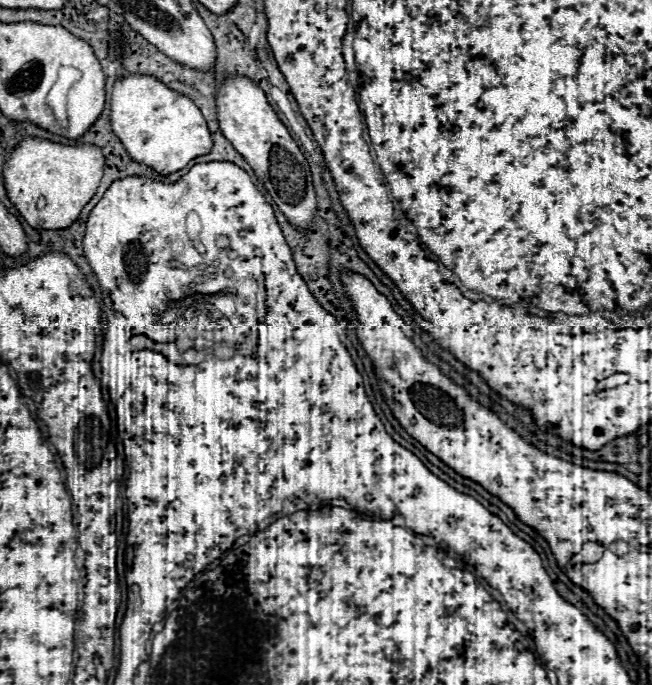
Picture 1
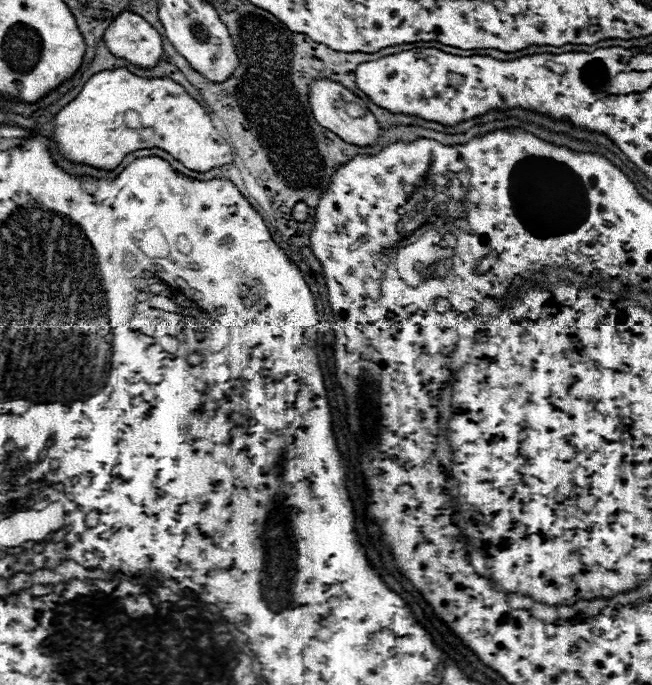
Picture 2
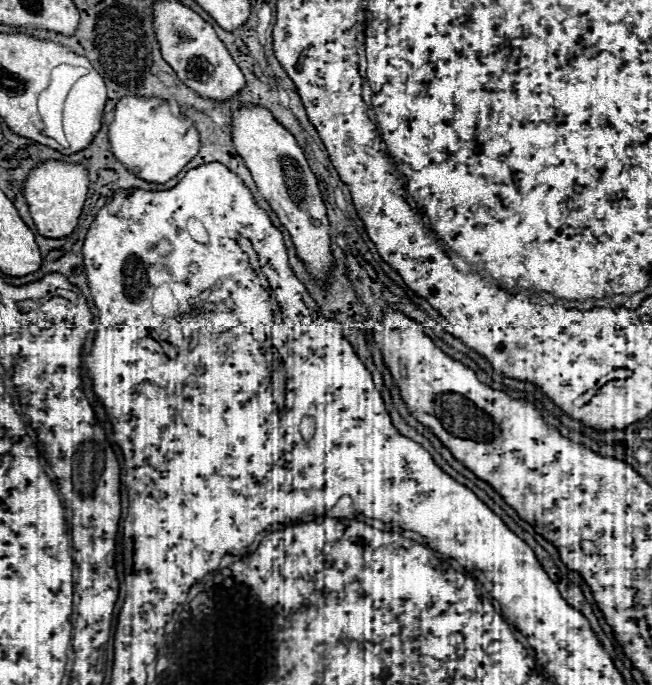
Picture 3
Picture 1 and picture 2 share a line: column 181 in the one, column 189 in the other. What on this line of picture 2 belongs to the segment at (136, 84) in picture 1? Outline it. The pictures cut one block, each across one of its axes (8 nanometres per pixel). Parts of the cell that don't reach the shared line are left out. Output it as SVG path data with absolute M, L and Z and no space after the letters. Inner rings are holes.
M126 68L96 72L84 84L80 94L56 114L56 128L52 132L52 140L56 142L58 152L64 154L68 160L106 170L114 170L128 152L154 146L166 150L194 172L208 172L212 168L234 162L234 148L224 136L220 136L204 106L194 100L180 84L170 78L142 78Z

